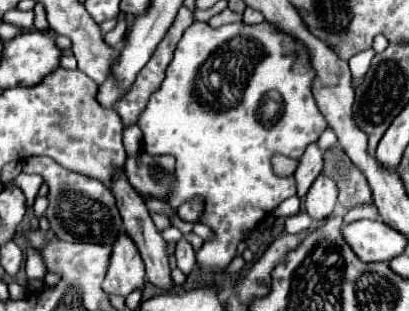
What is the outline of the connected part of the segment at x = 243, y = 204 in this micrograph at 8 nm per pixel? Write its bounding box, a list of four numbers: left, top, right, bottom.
[137,21,327,273]

